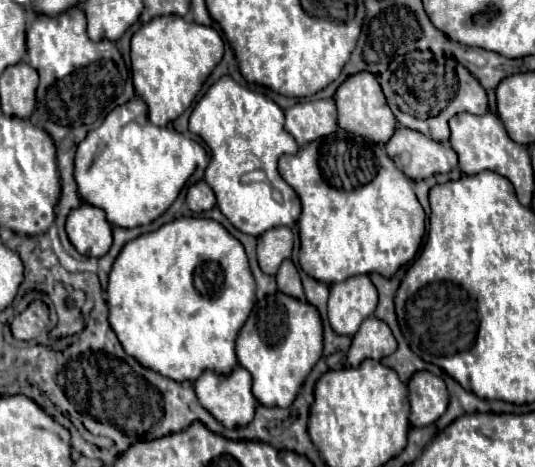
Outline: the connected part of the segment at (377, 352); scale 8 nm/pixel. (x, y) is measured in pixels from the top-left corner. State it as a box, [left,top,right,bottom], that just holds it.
[348,317,396,367]

